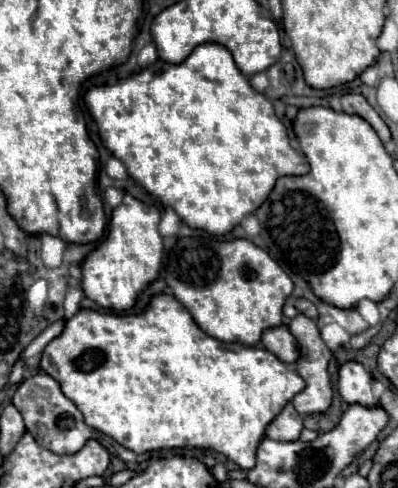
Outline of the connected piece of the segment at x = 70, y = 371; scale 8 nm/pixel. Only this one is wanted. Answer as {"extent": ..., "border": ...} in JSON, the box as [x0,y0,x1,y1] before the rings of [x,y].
{"extent":[40,294,306,470],"border":[[[158,294],[154,296],[154,300],[150,302],[150,306],[142,312],[142,314],[102,314],[102,312],[94,312],[94,310],[80,310],[78,314],[74,314],[66,326],[64,332],[54,338],[42,354],[42,362],[40,362],[42,370],[46,374],[50,374],[52,378],[56,378],[62,386],[62,392],[78,406],[78,410],[84,414],[84,422],[94,428],[100,430],[104,434],[108,434],[110,438],[114,438],[118,444],[122,444],[124,448],[136,452],[136,454],[144,454],[144,452],[154,452],[154,450],[170,450],[170,448],[202,448],[202,450],[214,450],[224,454],[228,460],[232,460],[234,464],[238,464],[242,470],[250,470],[256,464],[256,448],[258,444],[264,440],[266,436],[266,426],[282,412],[282,408],[298,394],[306,388],[304,380],[298,376],[298,372],[280,362],[274,354],[270,354],[264,348],[258,346],[244,346],[244,344],[226,344],[220,342],[212,336],[208,336],[206,332],[200,330],[200,326],[194,322],[194,318],[190,316],[190,312],[170,294]]]}

